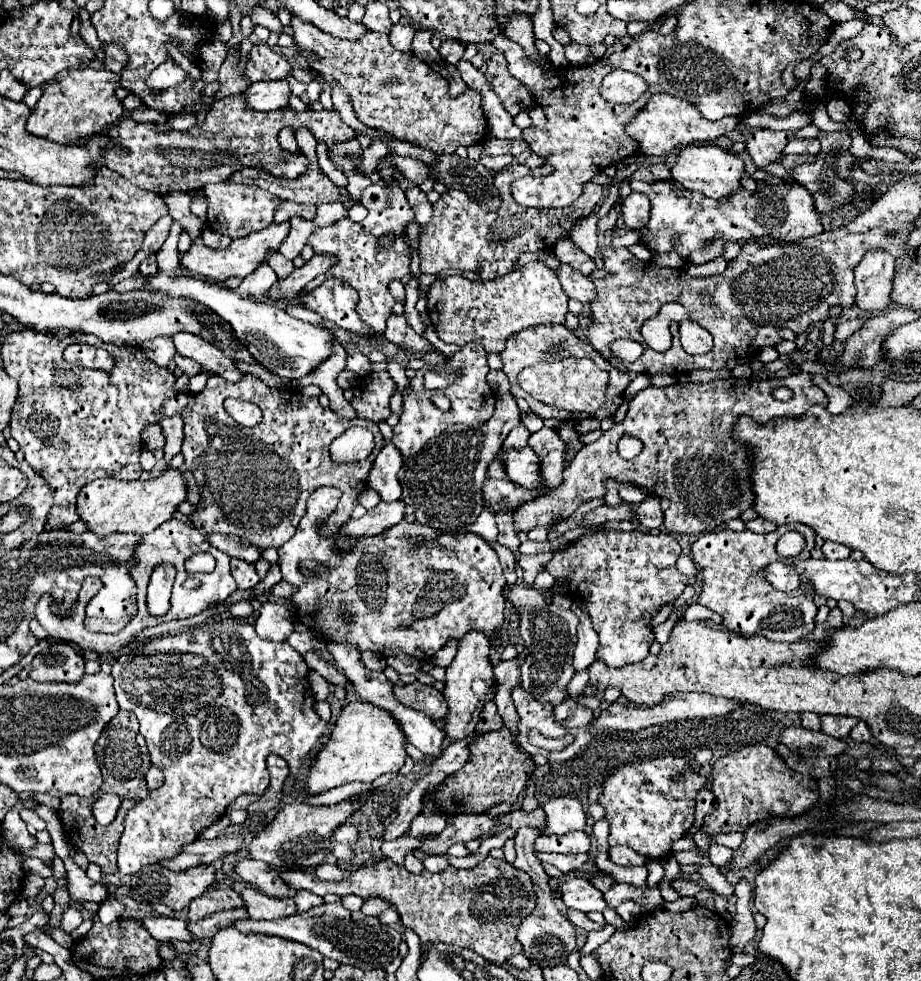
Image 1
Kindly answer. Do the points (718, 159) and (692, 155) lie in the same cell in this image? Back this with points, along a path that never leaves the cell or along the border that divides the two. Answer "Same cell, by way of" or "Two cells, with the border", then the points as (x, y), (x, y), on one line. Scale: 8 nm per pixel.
Same cell, by way of (705, 156)

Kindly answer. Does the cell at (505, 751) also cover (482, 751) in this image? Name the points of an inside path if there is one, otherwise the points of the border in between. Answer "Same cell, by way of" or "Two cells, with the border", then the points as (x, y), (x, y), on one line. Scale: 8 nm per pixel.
Same cell, by way of (493, 749)

